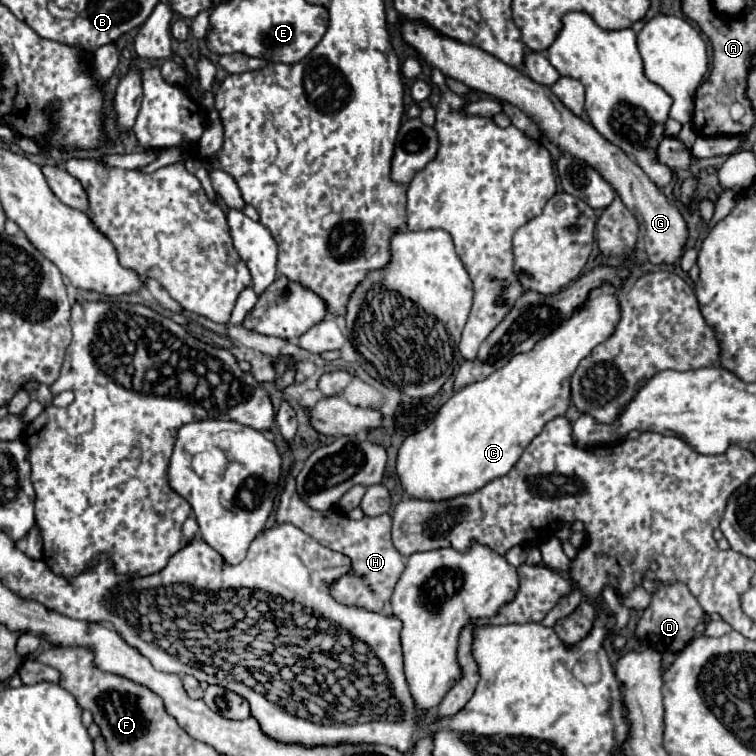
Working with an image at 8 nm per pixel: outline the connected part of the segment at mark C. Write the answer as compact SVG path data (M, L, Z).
M604 285L594 289L588 297L584 309L576 311L564 325L552 331L548 337L540 339L532 351L516 355L508 365L488 375L486 379L466 385L456 391L440 409L432 423L428 423L422 431L416 431L404 439L396 457L396 473L402 489L412 499L428 499L428 501L444 501L458 495L468 495L482 489L492 479L504 477L512 465L520 459L520 453L528 447L532 437L540 433L540 429L558 415L564 415L570 407L570 389L568 381L576 369L576 365L588 357L588 353L612 335L616 321L620 319L620 309L616 301L616 287Z

